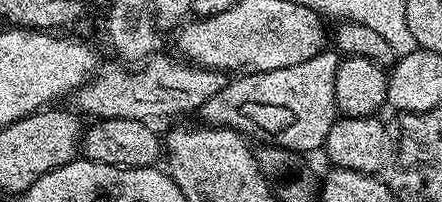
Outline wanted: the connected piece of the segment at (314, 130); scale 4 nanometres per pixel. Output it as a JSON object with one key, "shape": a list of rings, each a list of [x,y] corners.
{"shape":[[[324,48],[320,54],[289,68],[273,72],[241,74],[232,77],[209,100],[201,111],[202,121],[209,126],[226,126],[259,144],[279,146],[282,150],[315,150],[326,143],[329,128],[337,117],[335,108],[335,73],[341,58],[334,49]]]}

